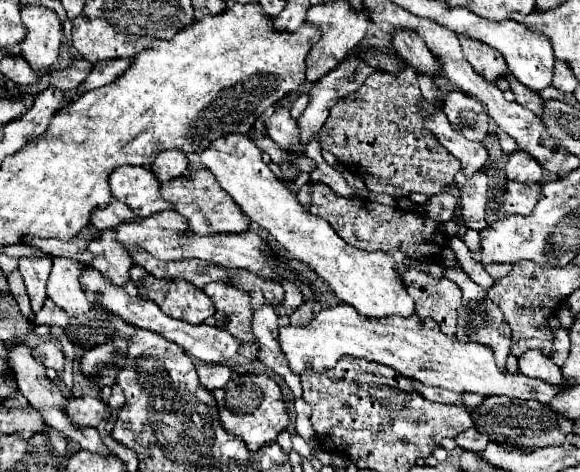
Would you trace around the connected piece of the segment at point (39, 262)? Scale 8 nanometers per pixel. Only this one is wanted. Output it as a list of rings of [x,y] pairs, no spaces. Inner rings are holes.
[[[35,255],[35,257],[21,257],[19,259],[19,271],[23,275],[33,313],[37,313],[47,299],[45,285],[47,285],[51,267],[53,267],[51,255]]]

